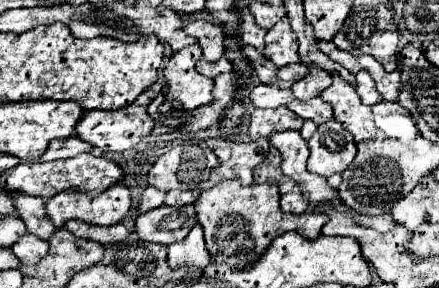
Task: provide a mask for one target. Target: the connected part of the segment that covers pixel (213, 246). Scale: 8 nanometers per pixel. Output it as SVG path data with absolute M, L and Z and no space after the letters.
M222 180L214 188L204 190L194 202L198 222L204 228L206 248L212 254L216 264L244 266L240 262L254 262L270 246L270 242L294 230L308 240L320 236L322 226L328 222L324 212L304 212L304 214L286 214L278 206L278 188L276 184L250 184L242 186L240 180Z

